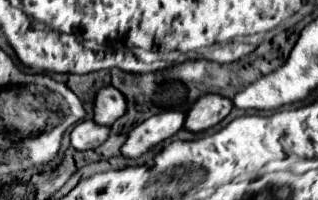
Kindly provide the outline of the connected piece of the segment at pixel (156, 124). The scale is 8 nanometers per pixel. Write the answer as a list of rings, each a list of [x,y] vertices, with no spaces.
[[[167,110],[147,118],[129,132],[127,142],[121,148],[121,154],[129,158],[139,158],[155,144],[179,132],[183,128],[183,118],[187,118],[187,110]]]

